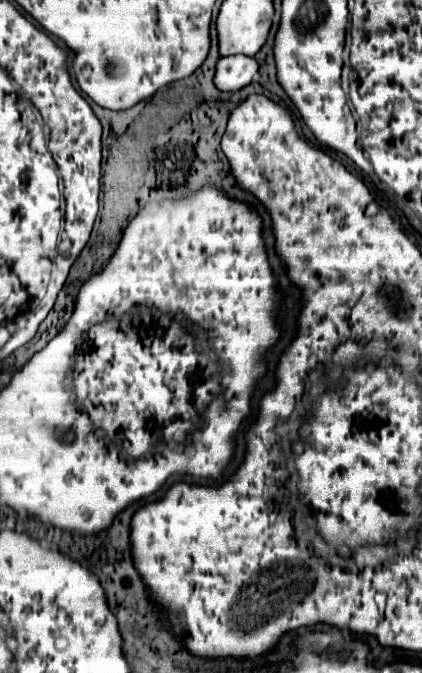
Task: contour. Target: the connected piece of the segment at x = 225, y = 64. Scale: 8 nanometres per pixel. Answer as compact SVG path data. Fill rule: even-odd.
M228 56L216 62L214 86L220 92L234 92L250 84L254 74L258 72L258 64L250 56Z

